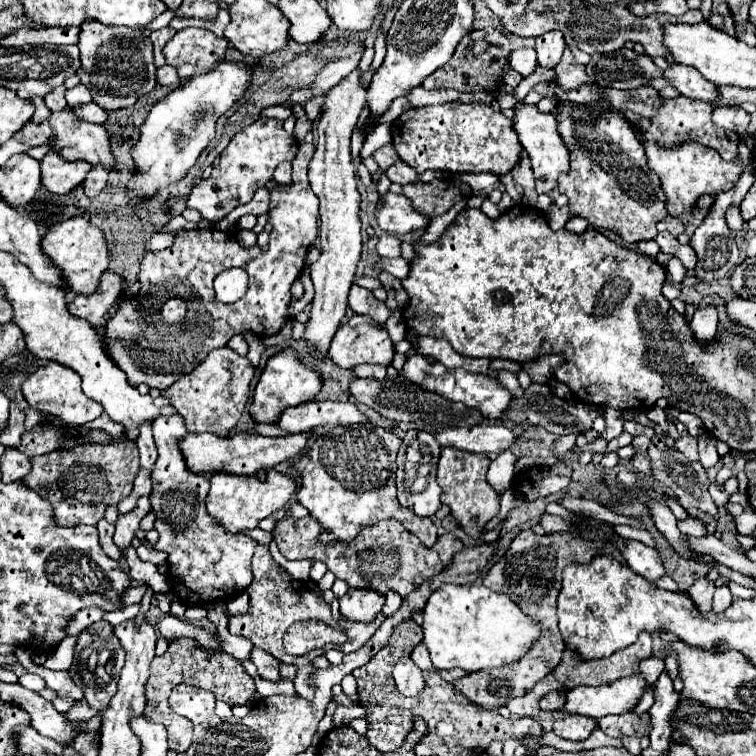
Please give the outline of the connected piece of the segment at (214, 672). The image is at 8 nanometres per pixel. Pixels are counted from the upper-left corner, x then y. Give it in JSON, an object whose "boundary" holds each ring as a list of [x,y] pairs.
{"boundary":[[[173,640],[173,642],[169,642],[167,652],[163,656],[155,656],[153,662],[151,662],[149,680],[145,684],[145,696],[147,696],[145,714],[151,716],[153,722],[163,724],[167,728],[169,748],[175,750],[175,752],[185,752],[189,748],[191,736],[193,736],[193,722],[175,714],[169,708],[169,694],[181,682],[209,690],[209,692],[215,694],[217,700],[223,700],[229,706],[247,704],[257,692],[253,678],[245,672],[243,664],[239,660],[235,660],[233,656],[221,652],[221,656],[213,656],[213,660],[205,660],[205,652],[201,652],[201,648],[197,648],[197,644],[193,644],[193,640]]]}

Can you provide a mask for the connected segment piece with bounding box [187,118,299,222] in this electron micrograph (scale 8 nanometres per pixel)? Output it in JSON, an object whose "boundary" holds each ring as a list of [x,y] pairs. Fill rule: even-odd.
{"boundary":[[[259,118],[251,126],[237,132],[229,146],[219,154],[219,158],[213,164],[213,178],[199,182],[189,200],[187,206],[201,212],[203,218],[211,222],[219,222],[225,218],[235,206],[247,204],[257,188],[263,188],[269,180],[273,180],[273,172],[277,164],[281,162],[293,162],[297,156],[297,140],[293,134],[287,134],[283,130],[283,122],[275,118]]]}

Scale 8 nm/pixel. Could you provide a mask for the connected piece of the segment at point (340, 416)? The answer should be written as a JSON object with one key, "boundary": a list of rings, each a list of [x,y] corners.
{"boundary":[[[313,400],[313,402],[285,408],[273,426],[281,428],[289,434],[297,434],[297,432],[309,432],[309,430],[313,430],[317,426],[325,426],[325,424],[349,426],[349,424],[357,424],[357,422],[359,424],[367,422],[367,418],[357,410],[357,406],[353,402]]]}

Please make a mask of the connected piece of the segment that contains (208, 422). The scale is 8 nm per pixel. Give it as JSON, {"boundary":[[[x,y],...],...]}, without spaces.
{"boundary":[[[223,346],[213,350],[191,374],[181,376],[181,380],[163,390],[163,396],[171,398],[175,410],[183,414],[185,426],[191,434],[211,432],[217,436],[227,436],[227,432],[239,422],[245,402],[249,400],[249,384],[253,376],[255,366],[249,358],[237,354],[229,346]]]}

